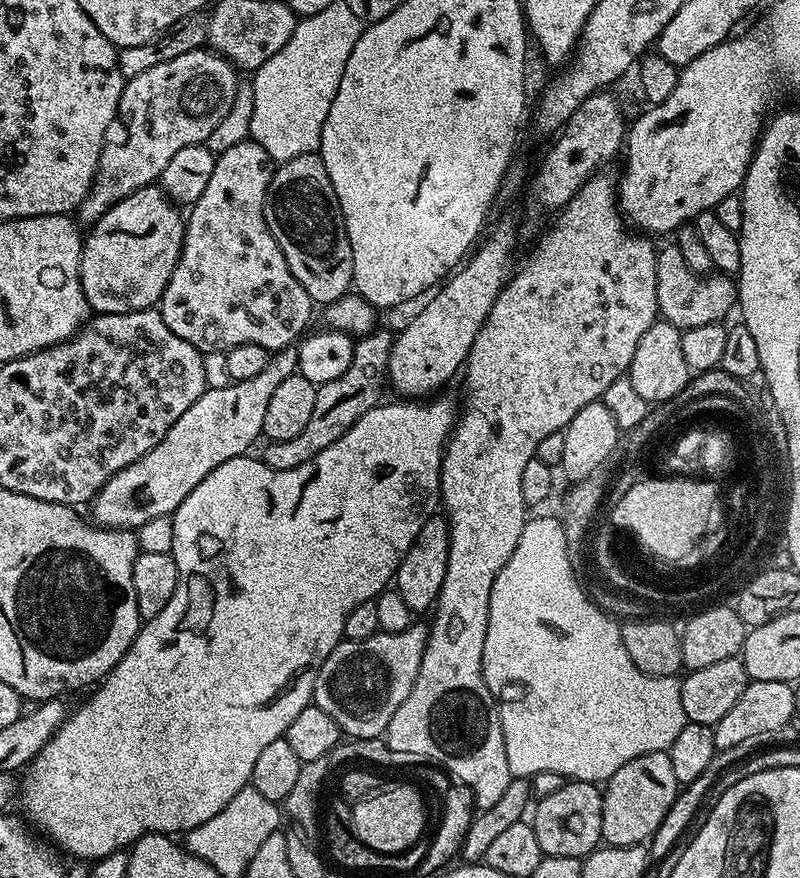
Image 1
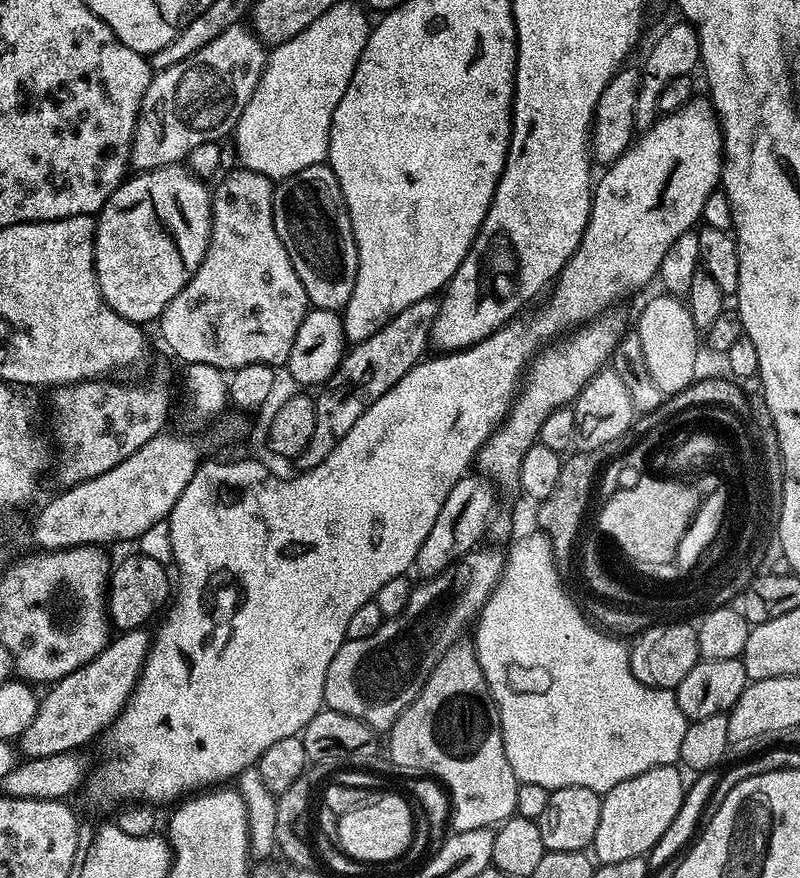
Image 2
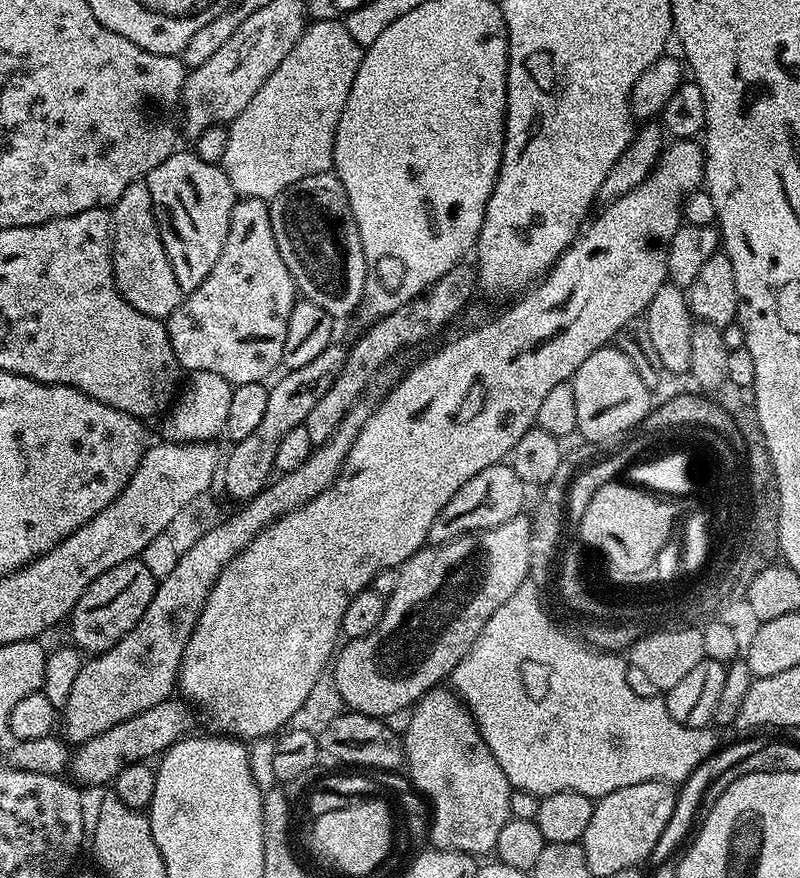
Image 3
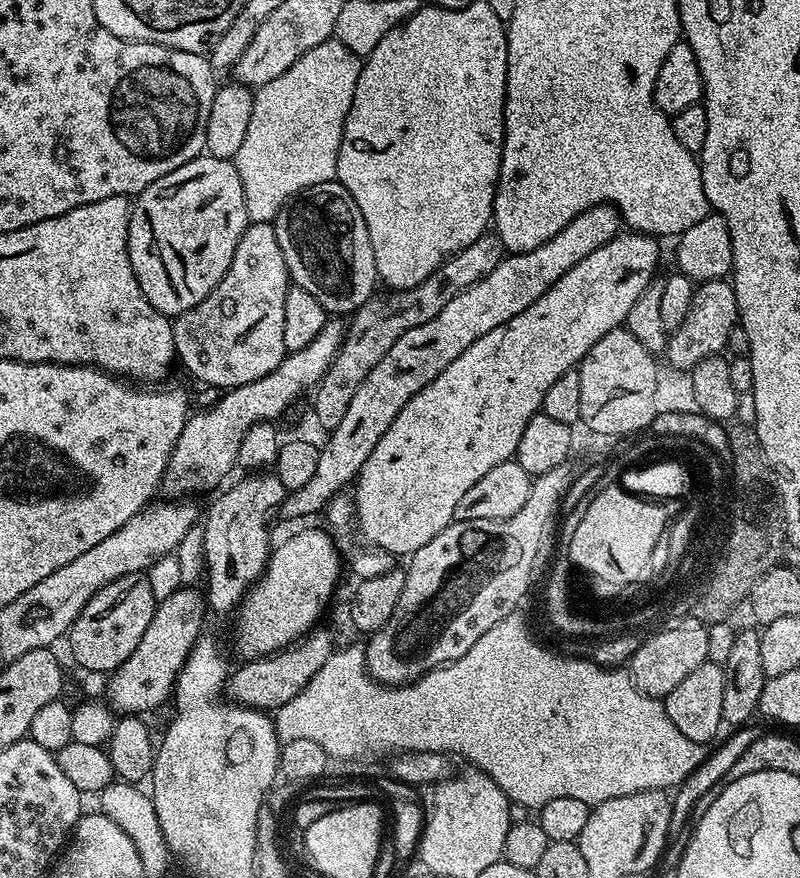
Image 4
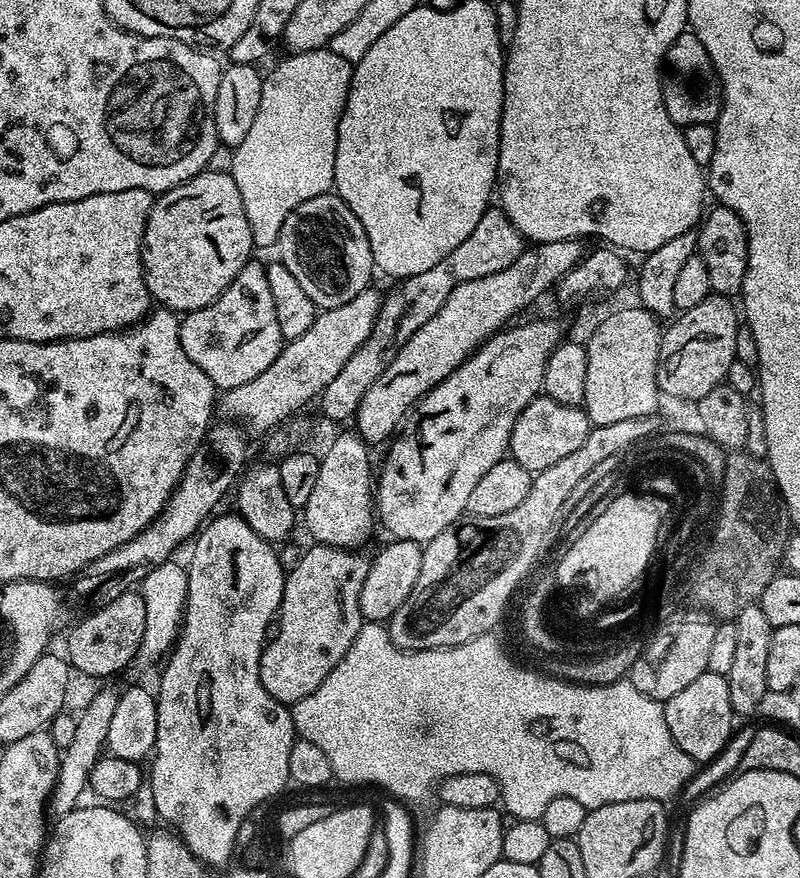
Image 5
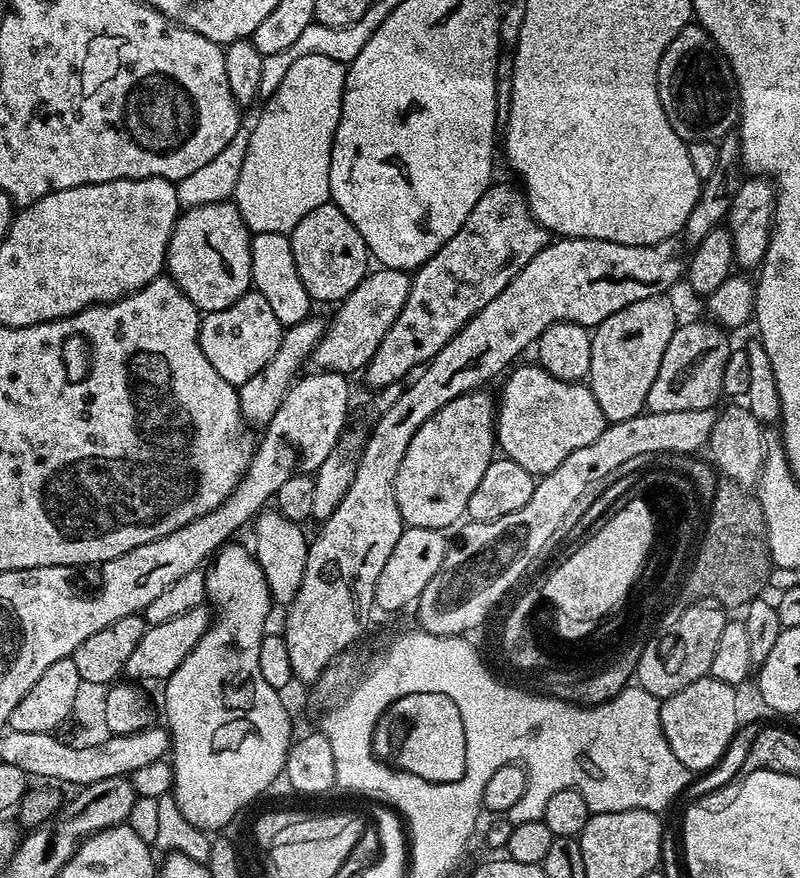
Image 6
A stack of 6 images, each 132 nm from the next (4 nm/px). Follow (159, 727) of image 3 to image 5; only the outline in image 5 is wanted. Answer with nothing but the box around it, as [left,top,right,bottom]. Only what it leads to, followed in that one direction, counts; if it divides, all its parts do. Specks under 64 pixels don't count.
[260,543,369,706]

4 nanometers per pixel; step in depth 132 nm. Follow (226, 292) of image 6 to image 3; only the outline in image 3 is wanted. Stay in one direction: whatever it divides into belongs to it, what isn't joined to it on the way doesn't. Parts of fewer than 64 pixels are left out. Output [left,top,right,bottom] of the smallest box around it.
[111,150,238,318]

